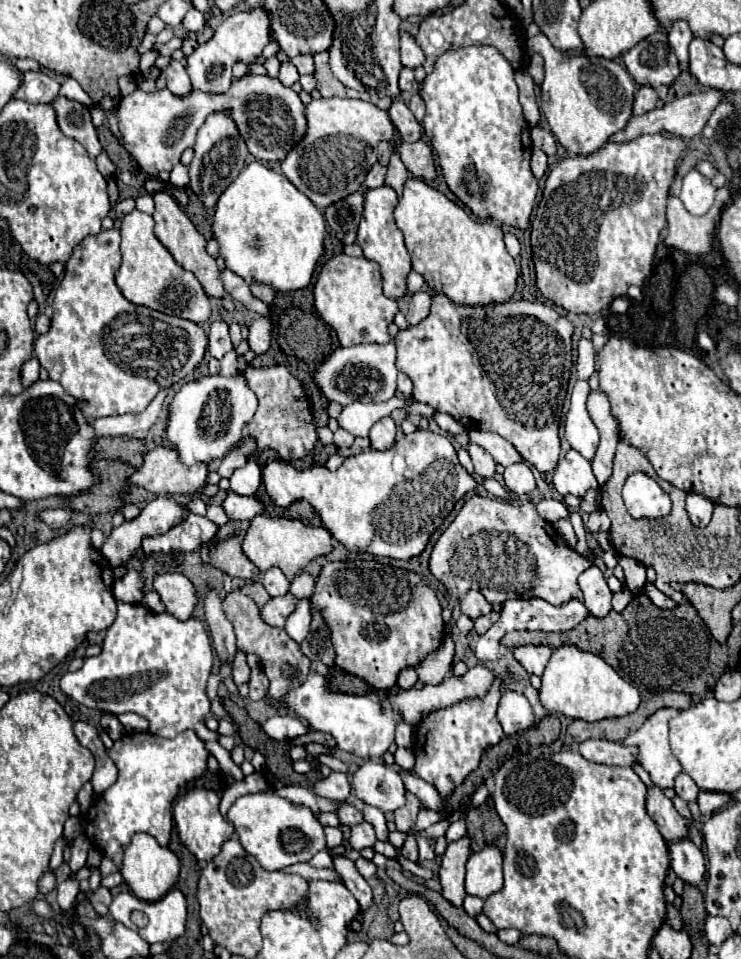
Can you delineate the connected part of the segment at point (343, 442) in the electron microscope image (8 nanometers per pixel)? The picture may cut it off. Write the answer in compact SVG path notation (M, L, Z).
M339 427L339 429L335 431L335 445L337 445L339 449L347 449L347 447L351 447L351 445L353 445L353 435Z

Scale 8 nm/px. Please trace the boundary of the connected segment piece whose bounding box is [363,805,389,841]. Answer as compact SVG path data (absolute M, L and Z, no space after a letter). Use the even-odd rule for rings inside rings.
M365 805L363 815L365 815L365 819L367 819L371 825L375 825L377 839L379 839L379 841L387 841L389 831L387 831L387 825L385 825L385 815L383 815L379 809L375 809L373 805Z

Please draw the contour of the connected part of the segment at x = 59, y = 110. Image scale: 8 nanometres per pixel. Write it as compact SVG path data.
M61 95L51 101L51 107L55 109L57 125L63 131L63 135L79 141L87 149L89 157L95 159L101 153L101 143L97 139L95 125L91 123L89 109L79 101L73 101Z

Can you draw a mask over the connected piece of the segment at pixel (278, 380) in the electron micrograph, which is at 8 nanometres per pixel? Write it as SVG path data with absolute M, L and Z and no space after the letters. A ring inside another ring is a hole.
M247 365L243 375L247 381L247 387L257 395L259 407L255 417L243 427L243 437L233 445L233 449L237 449L243 441L253 439L255 451L251 453L251 459L255 461L259 461L259 455L265 449L275 451L283 461L295 461L309 455L319 439L317 439L315 421L311 415L309 393L303 387L303 383L285 365L259 367L259 369Z

